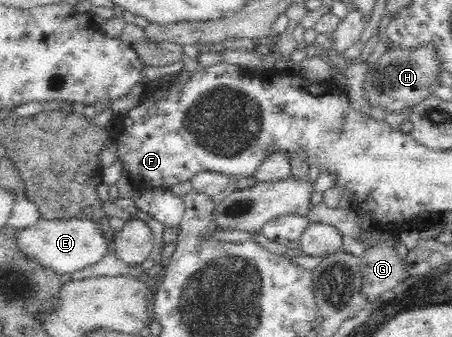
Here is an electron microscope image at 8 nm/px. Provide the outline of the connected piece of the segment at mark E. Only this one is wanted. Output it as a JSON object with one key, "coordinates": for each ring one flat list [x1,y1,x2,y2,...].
{"coordinates":[[82,218,42,219,39,224,27,229,19,229,20,248,36,262,53,268,58,274,79,272,97,262,101,262,109,253,112,235,105,236,99,221]]}

